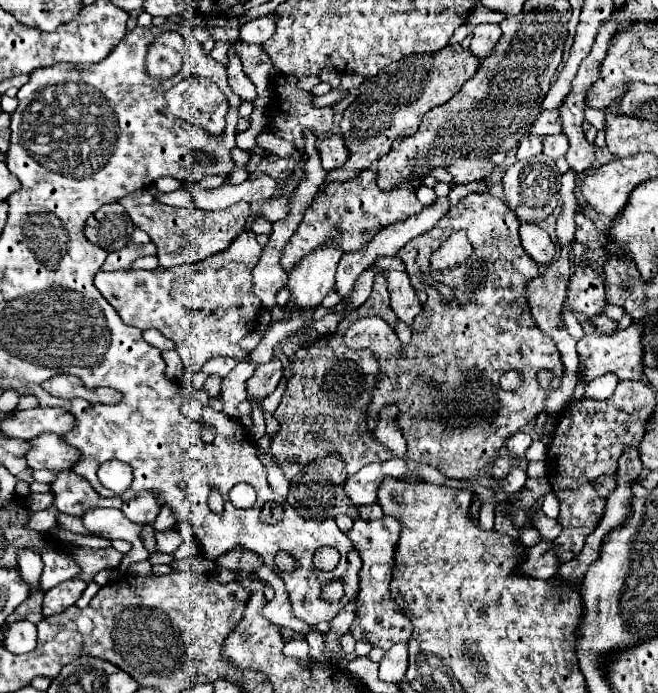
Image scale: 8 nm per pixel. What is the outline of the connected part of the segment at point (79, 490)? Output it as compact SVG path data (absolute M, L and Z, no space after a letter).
M61 471L57 479L51 483L51 489L55 493L55 505L59 507L59 511L77 515L77 517L81 517L81 513L91 507L117 507L119 509L123 505L123 499L117 495L111 499L99 497L99 493L95 493L95 489L91 489L91 485L83 481L83 477L71 471Z

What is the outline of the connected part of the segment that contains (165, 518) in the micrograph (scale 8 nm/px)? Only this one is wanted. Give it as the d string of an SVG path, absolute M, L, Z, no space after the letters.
M161 507L161 513L157 515L157 531L167 531L175 525L175 519L171 515L169 507Z

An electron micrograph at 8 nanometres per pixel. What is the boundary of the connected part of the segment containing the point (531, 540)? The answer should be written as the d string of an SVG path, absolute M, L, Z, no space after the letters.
M527 525L527 527L519 529L519 533L521 533L519 539L521 539L521 543L525 547L533 547L533 545L537 545L541 541L541 535L539 535L539 531L533 525Z

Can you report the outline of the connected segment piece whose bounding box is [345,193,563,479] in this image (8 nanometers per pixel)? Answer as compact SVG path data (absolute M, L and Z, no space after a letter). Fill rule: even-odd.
M469 193L467 197L463 197L463 199L461 199L455 207L451 207L451 211L439 221L437 229L431 229L431 231L427 231L425 235L419 235L419 237L411 239L407 245L403 245L403 249L399 249L397 257L403 259L403 263L405 263L405 267L407 267L405 271L407 271L409 277L411 277L411 285L413 285L415 289L421 289L421 291L427 293L427 301L425 301L425 305L423 305L423 311L419 313L421 317L415 319L415 325L413 325L411 343L409 343L407 347L401 347L401 341L397 339L397 335L393 333L393 329L391 329L381 317L365 317L365 319L359 319L359 321L355 321L355 323L347 329L347 333L345 333L345 345L347 345L349 349L369 349L369 351L375 353L375 357L377 357L379 363L381 363L381 377L379 377L379 381L377 381L375 397L371 399L371 409L369 409L369 417L371 417L369 427L375 429L377 413L381 411L381 407L383 407L385 403L393 403L393 401L395 401L395 403L399 405L399 427L403 429L403 437L407 439L407 459L411 459L411 461L415 461L415 463L427 463L427 465L439 469L445 477L451 477L451 479L469 479L469 477L477 477L477 475L481 475L481 473L489 473L489 471L493 469L495 459L497 459L497 453L499 453L499 449L505 445L507 437L515 435L515 431L519 431L521 427L525 427L531 419L537 417L537 413L541 413L541 411L545 409L545 397L549 397L549 391L551 391L551 389L541 389L539 383L537 383L537 379L535 379L535 373L537 373L539 369L545 369L545 367L551 369L551 371L555 373L553 387L555 387L555 383L559 383L559 381L563 379L563 361L561 361L561 353L559 353L557 345L555 345L543 331L539 331L539 327L535 325L535 321L533 321L533 317L531 317L531 311L529 311L529 305L527 305L527 297L525 297L525 285L527 285L527 281L529 281L531 277L539 277L537 263L531 261L531 257L527 257L525 249L521 247L521 241L519 241L519 221L517 221L515 213L507 207L505 201L501 201L499 197L495 197L495 195L491 195L491 193ZM459 229L465 229L465 231L467 231L467 237L469 237L469 241L471 241L471 245L473 245L471 257L469 257L461 267L449 269L449 271L445 271L445 273L431 271L431 269L429 269L429 257L431 257L431 253L433 253L451 233L455 233L455 231L459 231ZM423 275L431 275L433 281L443 281L445 285L449 285L449 287L455 291L455 299L453 299L451 303L447 303L431 285L427 285L427 283L423 281ZM509 369L521 371L523 377L525 377L521 389L515 391L515 393L503 391L503 389L499 387L499 377L501 377L505 371L509 371Z

